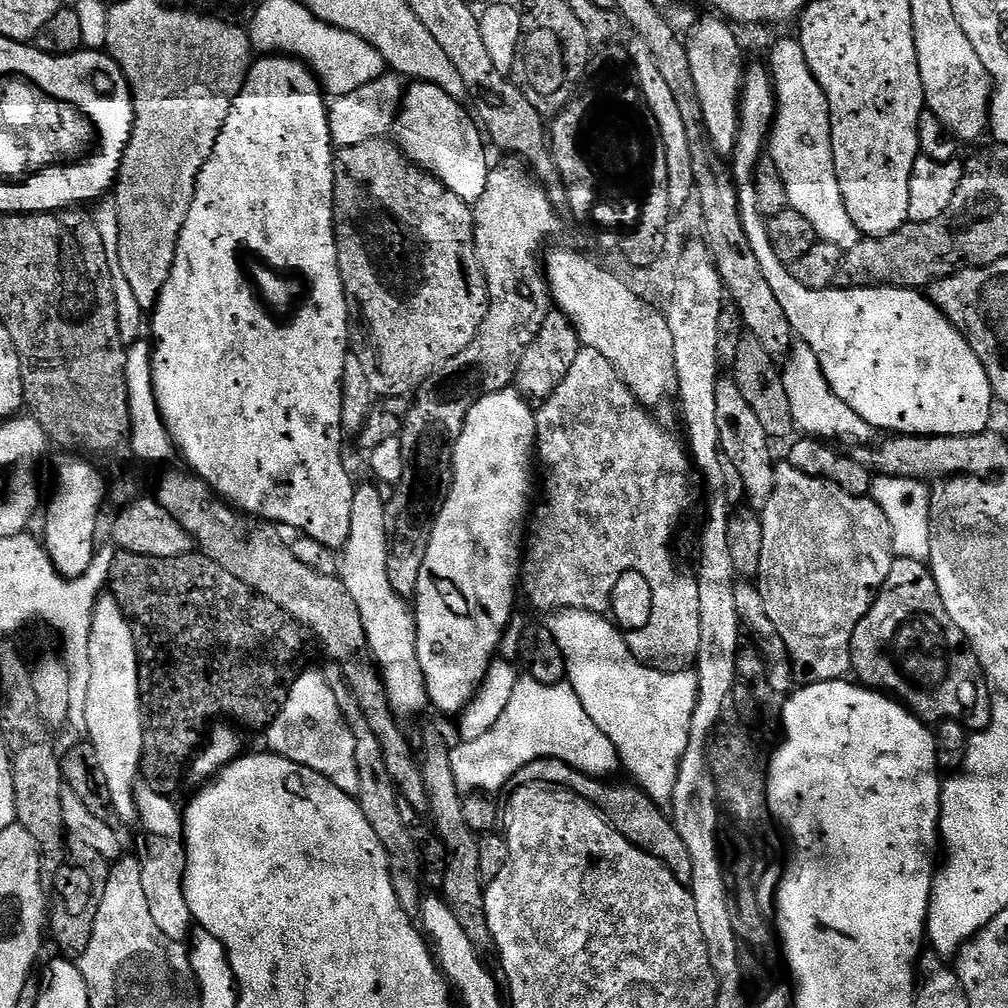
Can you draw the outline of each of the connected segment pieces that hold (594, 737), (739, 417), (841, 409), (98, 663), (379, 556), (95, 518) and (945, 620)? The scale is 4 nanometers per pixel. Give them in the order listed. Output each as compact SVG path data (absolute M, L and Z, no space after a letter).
M525 675L517 679L514 695L498 722L482 738L460 740L457 745L451 749L449 758L454 779L464 794L496 794L499 788L507 789L514 774L535 760L561 760L593 778L611 777L611 772L619 773L622 768L614 742L594 726L571 684L543 684Z
M720 378L717 382L715 395L715 417L718 418L718 438L720 451L725 461L732 463L734 471L740 475L740 484L749 496L751 507L762 510L768 504L768 499L774 494L776 485L776 469L772 460L770 437L762 430L762 422L758 422L754 410L742 398L742 390L738 390L735 380Z
M802 342L793 343L792 351L783 361L782 375L786 386L786 398L790 398L790 414L794 414L796 428L804 431L801 433L812 438L837 436L840 440L857 440L855 443L860 446L877 439L877 429L871 428L862 417L854 414L854 410L850 410L850 406L846 406L846 402L838 398L838 394L834 394L834 390L822 374L818 354L814 354L810 346Z
M111 594L101 595L96 601L96 608L92 612L92 629L90 630L90 695L86 702L86 718L83 727L88 727L87 739L91 741L94 750L98 752L98 759L102 764L102 771L106 774L106 783L112 795L111 811L115 819L124 824L137 823L136 814L136 786L141 779L140 760L144 757L144 719L140 707L132 706L132 659L136 656L136 643L132 627L120 609L120 603Z
M375 483L360 484L354 494L354 510L350 510L350 538L345 542L338 560L338 575L346 590L358 602L366 638L384 679L388 701L397 717L416 716L430 701L422 666L418 666L416 618L409 601L390 586L388 573L388 535L386 534L386 500L380 497L381 489Z
M64 454L60 460L60 473L56 476L56 493L48 504L48 513L44 516L44 536L42 543L48 549L54 566L61 576L71 578L83 576L88 571L90 562L96 556L98 541L96 541L96 523L100 520L100 503L104 500L104 476L92 464L87 464L80 454Z
M893 559L892 569L883 588L875 593L870 610L858 622L858 626L854 626L852 672L863 687L898 698L905 708L929 726L935 726L941 720L958 720L980 730L988 723L989 681L962 630L958 630L954 618L946 614L946 606L938 594L932 569L923 560Z

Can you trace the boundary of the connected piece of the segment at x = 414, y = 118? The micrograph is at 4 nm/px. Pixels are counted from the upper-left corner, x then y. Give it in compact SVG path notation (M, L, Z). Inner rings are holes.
M423 82L409 83L404 94L404 106L396 117L394 140L413 164L430 171L454 194L474 206L486 191L491 167L484 148L483 133L464 106L438 86Z

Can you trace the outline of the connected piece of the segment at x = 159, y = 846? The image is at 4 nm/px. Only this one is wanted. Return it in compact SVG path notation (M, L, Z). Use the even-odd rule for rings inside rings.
M148 836L146 842L148 845L144 848L140 865L142 866L142 890L146 894L146 903L150 906L150 915L154 917L158 930L166 934L166 938L187 941L191 937L194 921L184 893L184 875L188 865L188 853L184 847L184 841Z

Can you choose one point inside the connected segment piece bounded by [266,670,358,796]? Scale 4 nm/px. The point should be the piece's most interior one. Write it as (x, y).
(310, 730)

